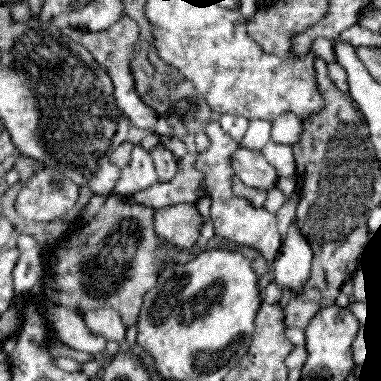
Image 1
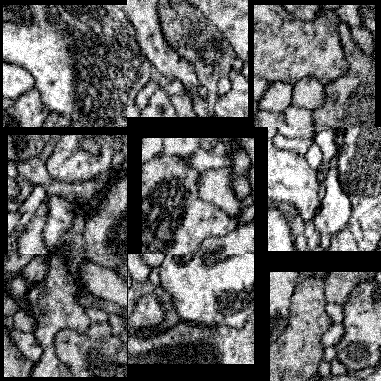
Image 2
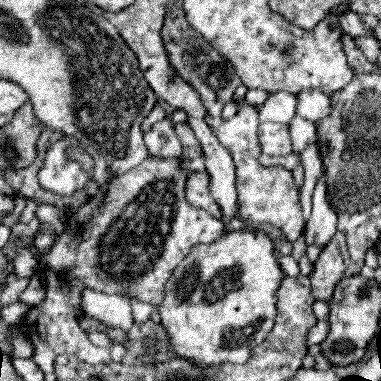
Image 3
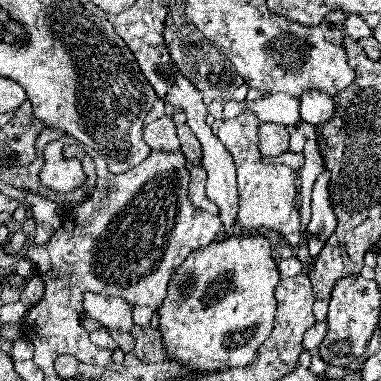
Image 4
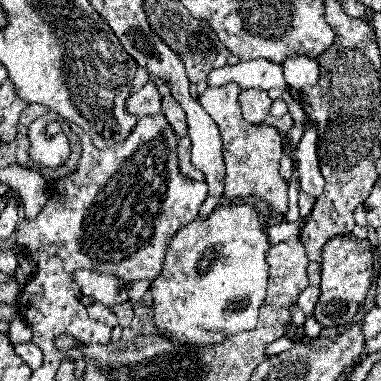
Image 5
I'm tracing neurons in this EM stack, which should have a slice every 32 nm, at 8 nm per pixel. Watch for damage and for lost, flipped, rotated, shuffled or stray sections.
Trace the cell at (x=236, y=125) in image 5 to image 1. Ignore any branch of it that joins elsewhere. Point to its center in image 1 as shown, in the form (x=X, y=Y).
(x=235, y=219)

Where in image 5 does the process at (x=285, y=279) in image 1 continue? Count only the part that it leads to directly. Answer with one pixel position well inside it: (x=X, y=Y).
(x=311, y=180)

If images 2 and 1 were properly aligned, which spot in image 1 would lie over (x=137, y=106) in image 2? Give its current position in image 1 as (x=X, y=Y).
(x=116, y=162)

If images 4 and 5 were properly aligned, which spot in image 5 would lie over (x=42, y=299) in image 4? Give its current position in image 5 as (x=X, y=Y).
(x=36, y=277)

